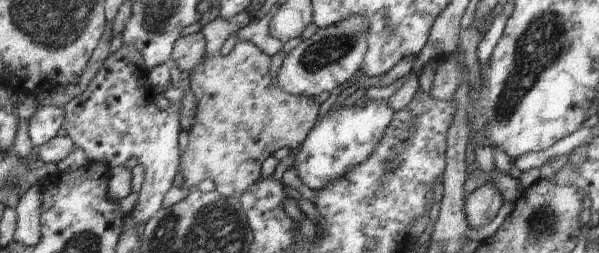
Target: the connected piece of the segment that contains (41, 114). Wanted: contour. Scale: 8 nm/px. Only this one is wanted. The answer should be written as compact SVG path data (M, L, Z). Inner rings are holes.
M39 106L29 120L32 145L36 148L56 137L64 119L64 111L58 106Z

